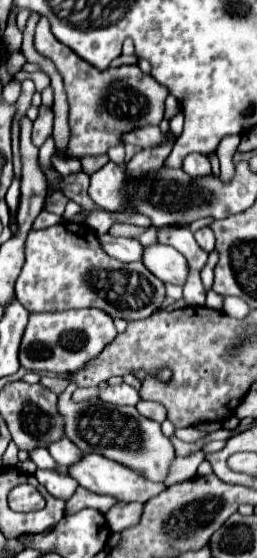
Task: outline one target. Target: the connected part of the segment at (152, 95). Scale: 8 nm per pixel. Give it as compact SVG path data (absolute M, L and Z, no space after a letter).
M44 16L36 26L34 48L42 56L50 58L64 78L64 88L70 104L70 156L80 158L106 154L110 146L122 144L124 132L146 124L160 124L164 118L164 100L168 96L166 86L158 84L152 76L146 76L138 66L120 66L98 72L54 38L50 32L50 22Z

